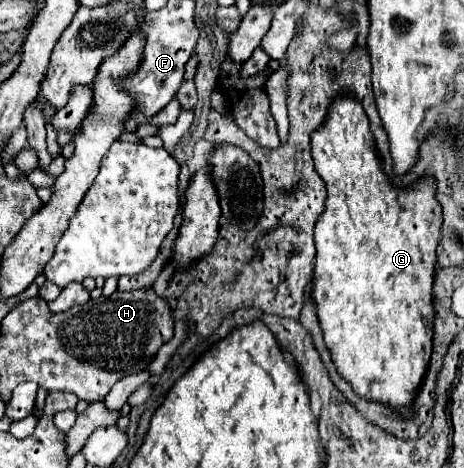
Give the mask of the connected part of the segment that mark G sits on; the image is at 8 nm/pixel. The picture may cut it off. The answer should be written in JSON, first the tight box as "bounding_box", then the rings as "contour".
{"bounding_box":[311,97,441,419],"contour":[[[337,97],[335,103],[329,107],[327,121],[323,127],[319,127],[311,135],[311,147],[313,147],[313,159],[315,159],[315,169],[321,175],[321,179],[327,185],[327,201],[325,201],[325,211],[321,219],[315,225],[315,281],[313,281],[313,301],[315,301],[315,311],[323,329],[325,345],[331,353],[331,359],[339,371],[339,375],[353,387],[353,391],[361,399],[371,399],[375,403],[385,405],[387,409],[395,411],[397,417],[401,419],[411,419],[411,399],[419,393],[419,387],[423,385],[425,373],[427,373],[427,363],[431,359],[431,315],[435,315],[435,307],[431,307],[431,287],[435,281],[435,263],[437,263],[437,247],[439,247],[439,233],[441,233],[441,205],[435,199],[435,183],[431,179],[423,179],[415,183],[411,189],[393,189],[391,183],[387,181],[385,173],[381,171],[381,157],[375,147],[375,139],[369,131],[369,119],[363,111],[363,107],[353,99],[353,97]]]}

